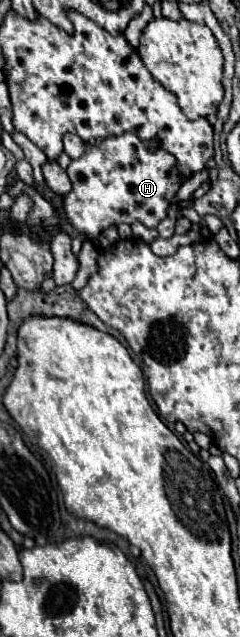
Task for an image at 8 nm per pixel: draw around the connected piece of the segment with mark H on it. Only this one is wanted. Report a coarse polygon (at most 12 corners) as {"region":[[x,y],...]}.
{"region":[[157,138],[85,142],[61,196],[75,232],[155,228],[187,182]]}

